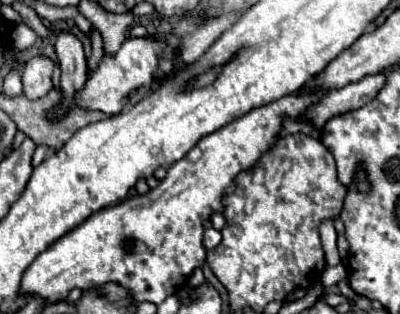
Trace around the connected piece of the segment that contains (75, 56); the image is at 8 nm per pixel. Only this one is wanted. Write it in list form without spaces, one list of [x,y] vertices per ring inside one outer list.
[[[56,31],[55,33],[55,53],[57,53],[57,63],[61,67],[61,89],[65,95],[65,107],[73,105],[73,93],[83,87],[87,79],[87,59],[83,53],[81,41],[67,31]]]

